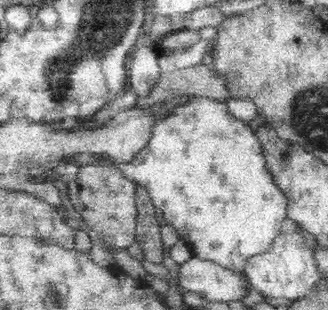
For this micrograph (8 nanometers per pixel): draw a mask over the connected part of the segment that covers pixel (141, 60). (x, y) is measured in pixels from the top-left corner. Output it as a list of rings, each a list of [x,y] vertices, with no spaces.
[[[152,44],[140,48],[128,66],[130,88],[137,98],[146,98],[157,83],[160,68],[157,62],[159,49]]]

